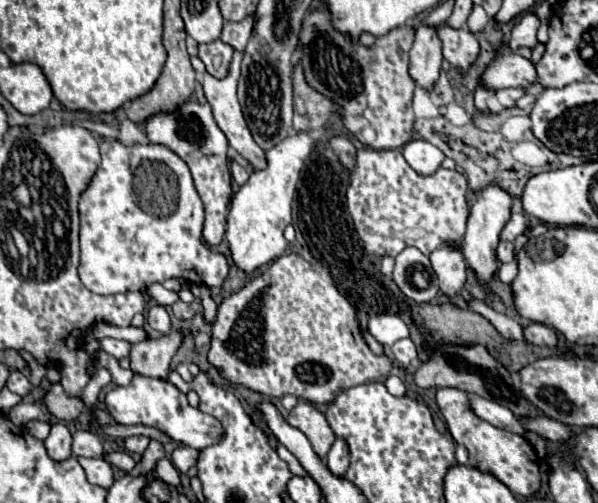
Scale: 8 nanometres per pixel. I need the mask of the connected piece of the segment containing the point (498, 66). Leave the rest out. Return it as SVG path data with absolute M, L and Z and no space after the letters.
M504 52L498 54L484 70L480 84L486 84L490 90L500 90L500 88L528 88L530 84L538 82L536 66L532 60L522 58L520 54L514 52Z

